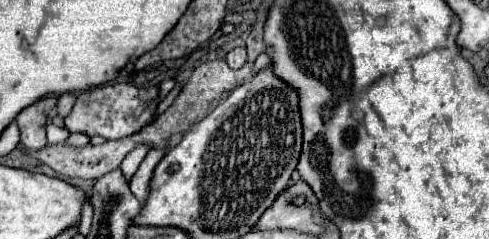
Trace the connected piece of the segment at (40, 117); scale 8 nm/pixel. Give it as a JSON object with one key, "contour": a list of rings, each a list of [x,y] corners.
{"contour":[[[45,97],[17,115],[17,125],[21,131],[21,145],[29,151],[39,151],[47,145],[45,123],[51,109],[57,105],[57,97]]]}

